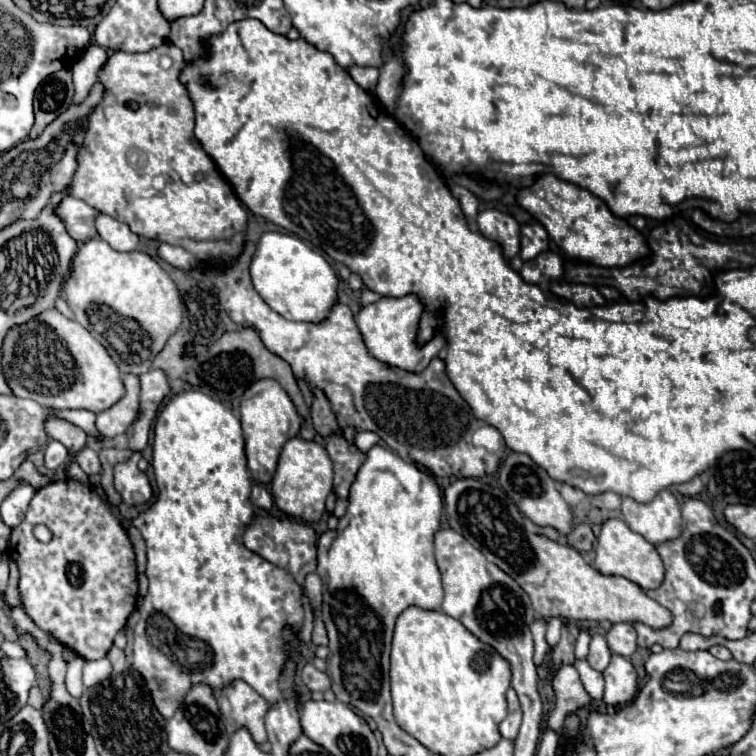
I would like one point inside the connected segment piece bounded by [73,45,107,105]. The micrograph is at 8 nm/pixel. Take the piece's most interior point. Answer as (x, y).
(85, 70)

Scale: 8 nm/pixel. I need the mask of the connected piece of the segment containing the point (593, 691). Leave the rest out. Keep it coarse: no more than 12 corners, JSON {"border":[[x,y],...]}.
{"border":[[575,661],[575,669],[593,699],[603,699],[603,675],[587,661]]}

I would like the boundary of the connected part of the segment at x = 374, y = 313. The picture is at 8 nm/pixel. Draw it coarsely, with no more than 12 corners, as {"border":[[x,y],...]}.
{"border":[[381,297],[355,321],[371,357],[421,373],[439,357],[437,333],[415,343],[419,299]]}

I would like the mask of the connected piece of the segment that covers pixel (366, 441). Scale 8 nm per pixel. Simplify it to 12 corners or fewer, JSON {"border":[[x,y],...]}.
{"border":[[361,431],[355,437],[359,451],[367,453],[379,443],[379,437],[371,431]]}

